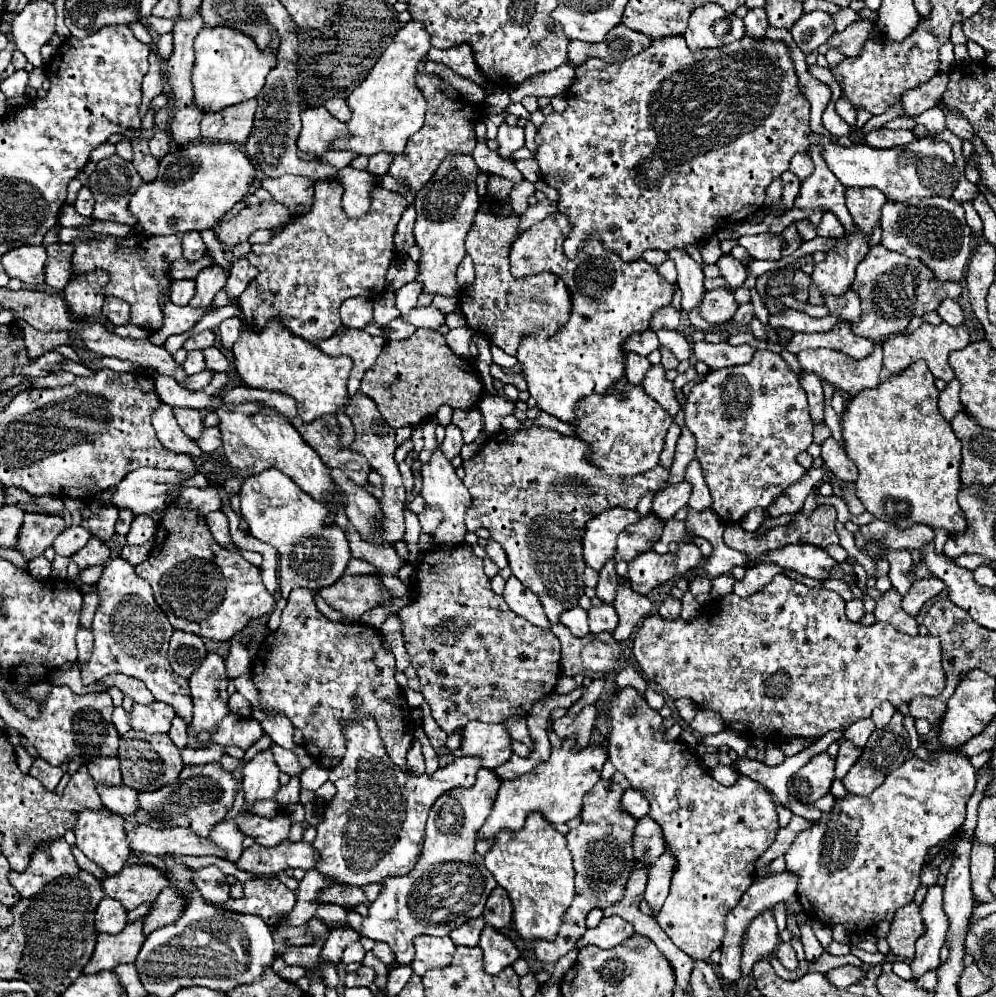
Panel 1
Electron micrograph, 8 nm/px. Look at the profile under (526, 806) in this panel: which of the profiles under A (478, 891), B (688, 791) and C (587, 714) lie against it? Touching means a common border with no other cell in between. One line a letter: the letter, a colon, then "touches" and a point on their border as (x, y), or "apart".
A: touches (491, 810)
B: touches (606, 752)
C: touches (574, 744)

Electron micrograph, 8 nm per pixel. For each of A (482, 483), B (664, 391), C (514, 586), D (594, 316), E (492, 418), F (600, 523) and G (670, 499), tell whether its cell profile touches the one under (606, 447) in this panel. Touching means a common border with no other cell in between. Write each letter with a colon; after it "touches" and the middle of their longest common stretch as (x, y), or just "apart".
A: touches (604, 469)
B: touches (655, 401)
C: apart
D: touches (592, 396)
E: apart
F: apart
G: apart

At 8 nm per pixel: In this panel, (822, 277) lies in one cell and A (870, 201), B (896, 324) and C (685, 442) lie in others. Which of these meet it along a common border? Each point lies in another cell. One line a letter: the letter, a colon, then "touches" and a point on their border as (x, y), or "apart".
A: touches (862, 233)
B: touches (855, 269)
C: apart

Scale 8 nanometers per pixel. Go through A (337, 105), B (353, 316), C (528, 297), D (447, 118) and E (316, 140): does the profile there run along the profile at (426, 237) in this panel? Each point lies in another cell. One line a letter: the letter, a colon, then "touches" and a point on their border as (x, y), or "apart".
A: apart
B: apart
C: touches (469, 230)
D: touches (440, 165)
E: apart

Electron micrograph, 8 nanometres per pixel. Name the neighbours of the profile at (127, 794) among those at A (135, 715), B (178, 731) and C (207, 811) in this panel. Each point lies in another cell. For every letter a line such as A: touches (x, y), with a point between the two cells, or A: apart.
A: apart
B: apart
C: touches (138, 806)

